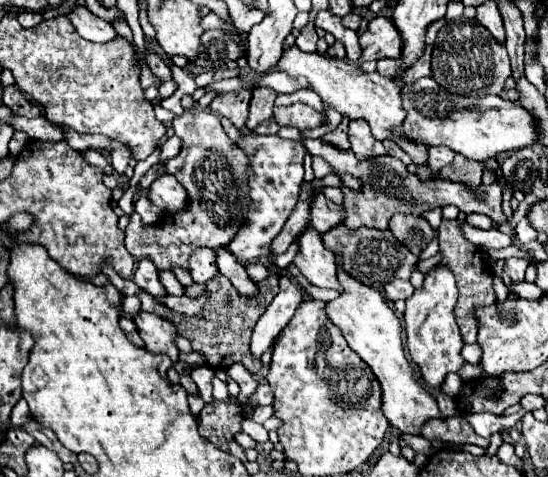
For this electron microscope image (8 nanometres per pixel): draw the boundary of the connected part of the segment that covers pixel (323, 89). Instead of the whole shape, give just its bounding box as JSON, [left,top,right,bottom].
[277,45,427,163]

